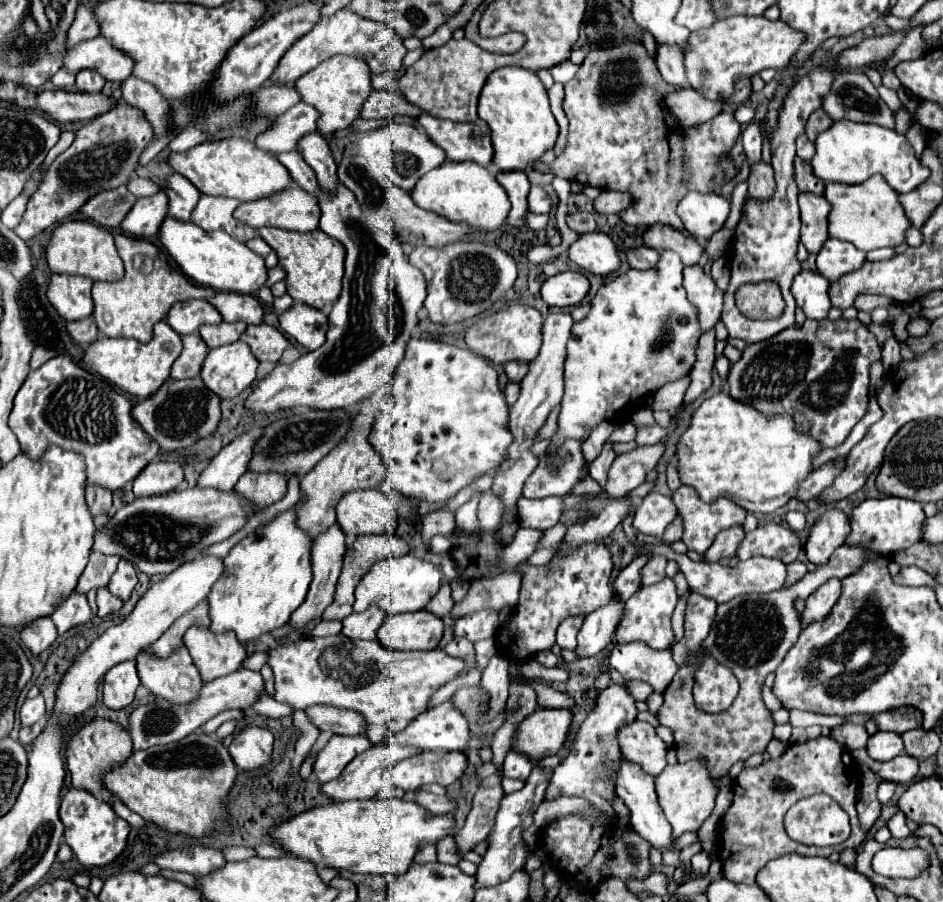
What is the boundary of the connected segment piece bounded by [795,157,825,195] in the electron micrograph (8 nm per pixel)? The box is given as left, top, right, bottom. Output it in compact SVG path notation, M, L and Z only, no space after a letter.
M795 157L795 181L797 181L799 191L811 191L811 193L823 195L825 183L817 181L817 177L813 177L811 165L799 157Z

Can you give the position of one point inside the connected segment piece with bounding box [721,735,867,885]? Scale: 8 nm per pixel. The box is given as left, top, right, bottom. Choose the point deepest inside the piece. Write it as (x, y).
(752, 833)

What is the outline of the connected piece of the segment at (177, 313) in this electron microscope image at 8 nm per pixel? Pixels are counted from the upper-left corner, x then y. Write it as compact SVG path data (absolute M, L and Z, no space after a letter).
M197 299L197 301L185 301L185 303L181 301L181 303L173 305L173 309L169 309L165 321L177 333L187 335L187 333L197 331L205 323L221 323L221 315L217 313L217 309L213 305Z

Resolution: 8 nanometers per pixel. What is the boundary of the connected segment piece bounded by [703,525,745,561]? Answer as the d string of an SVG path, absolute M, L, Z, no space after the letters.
M733 525L729 529L723 529L717 535L715 543L711 545L711 549L703 555L703 559L705 561L719 561L721 557L733 557L737 547L739 547L739 543L743 541L743 537L745 537L743 525Z

